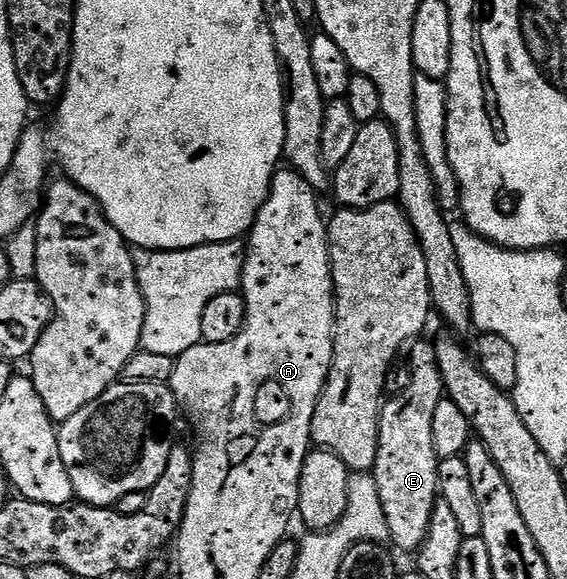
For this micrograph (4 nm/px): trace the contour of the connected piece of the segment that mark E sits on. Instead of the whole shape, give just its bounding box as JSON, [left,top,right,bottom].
[372,340,444,552]

